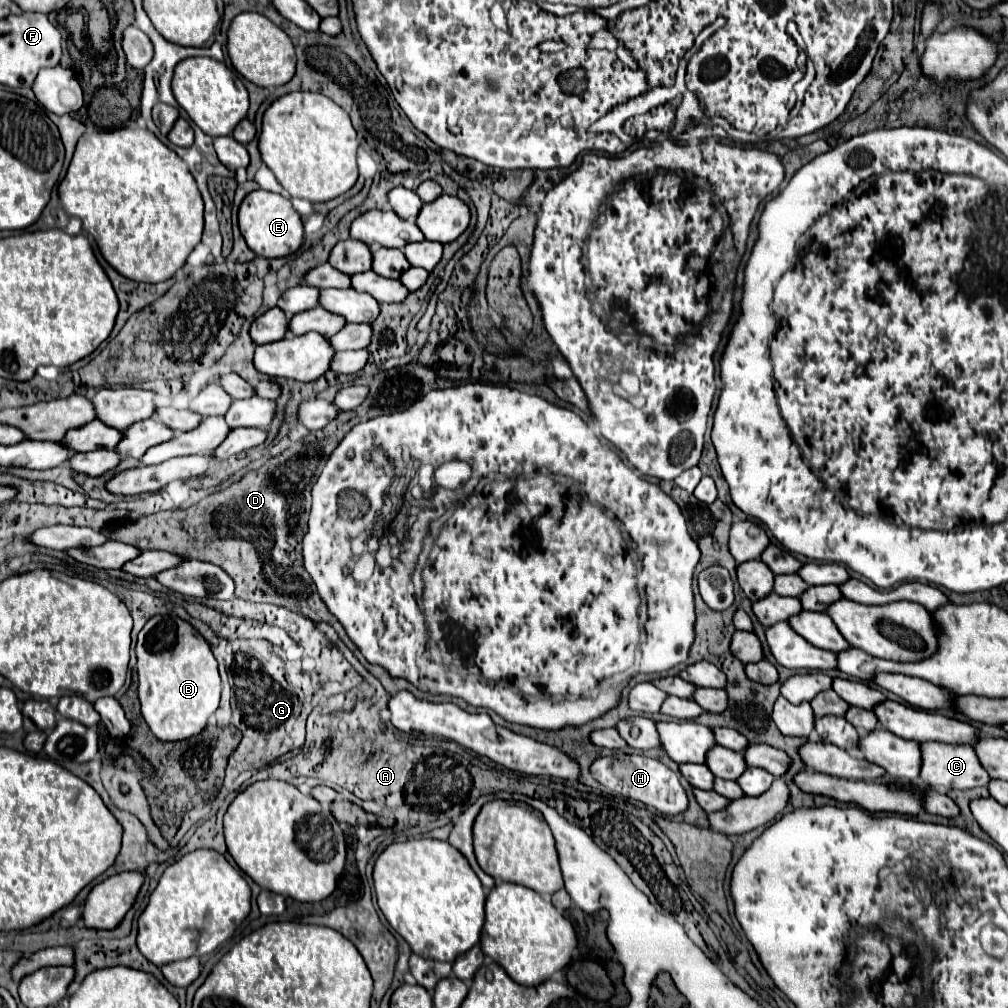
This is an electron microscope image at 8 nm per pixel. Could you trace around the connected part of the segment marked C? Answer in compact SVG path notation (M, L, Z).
M924 742L922 744L922 772L920 778L924 784L948 792L948 790L968 790L976 786L986 786L990 782L988 772L980 764L972 746L962 744L944 744L944 742Z

